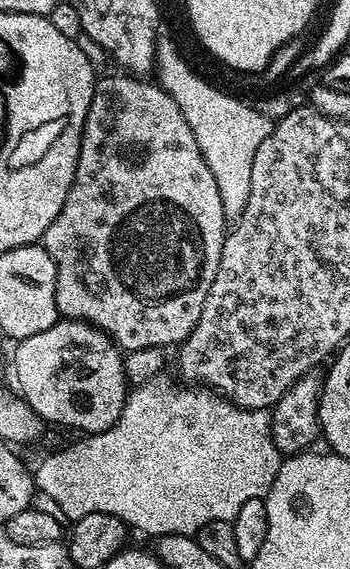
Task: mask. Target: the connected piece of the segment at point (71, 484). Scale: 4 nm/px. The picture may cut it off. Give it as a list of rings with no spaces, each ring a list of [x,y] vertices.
[[[165,375],[136,386],[126,396],[123,411],[119,415],[119,419],[115,419],[115,423],[111,427],[107,427],[101,433],[82,436],[80,438],[82,441],[77,441],[74,445],[67,446],[62,453],[53,453],[50,457],[43,458],[38,463],[37,469],[35,465],[32,474],[36,492],[40,496],[42,493],[50,501],[48,504],[66,522],[72,523],[83,519],[83,515],[106,513],[107,515],[115,515],[119,520],[124,521],[130,530],[138,529],[141,533],[150,533],[150,538],[153,539],[163,535],[196,535],[199,527],[207,527],[207,523],[232,521],[235,515],[239,515],[239,507],[243,507],[243,503],[247,503],[247,499],[264,498],[271,487],[271,483],[275,483],[275,475],[281,466],[283,454],[280,449],[275,447],[273,442],[271,427],[269,426],[270,414],[264,409],[240,409],[238,405],[214,393],[208,387],[187,388],[191,389],[180,389],[179,386],[172,385],[165,378]]]

